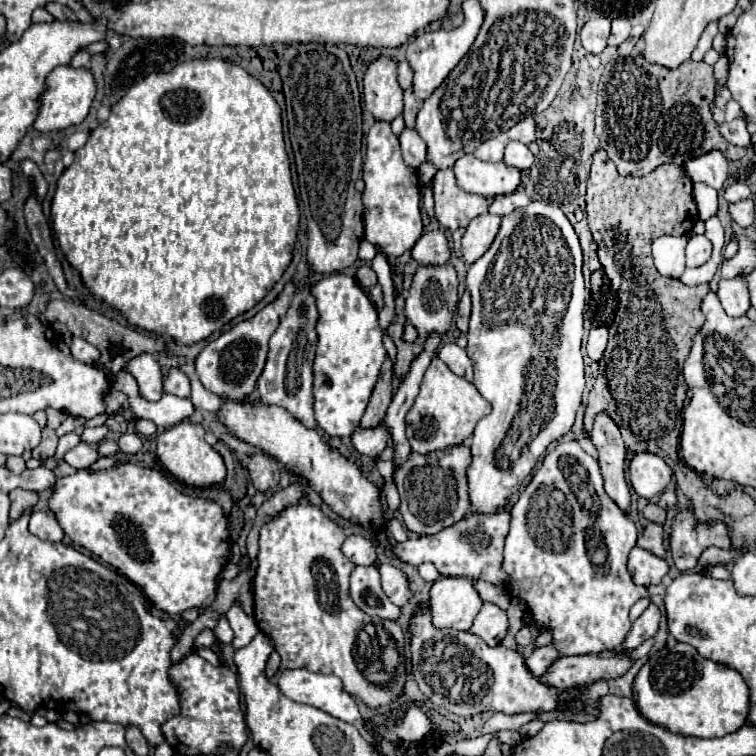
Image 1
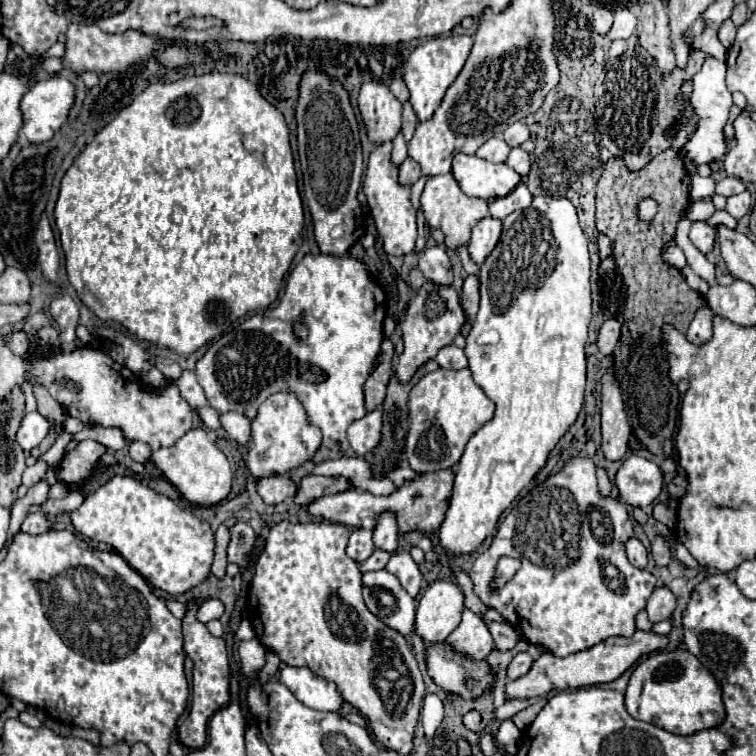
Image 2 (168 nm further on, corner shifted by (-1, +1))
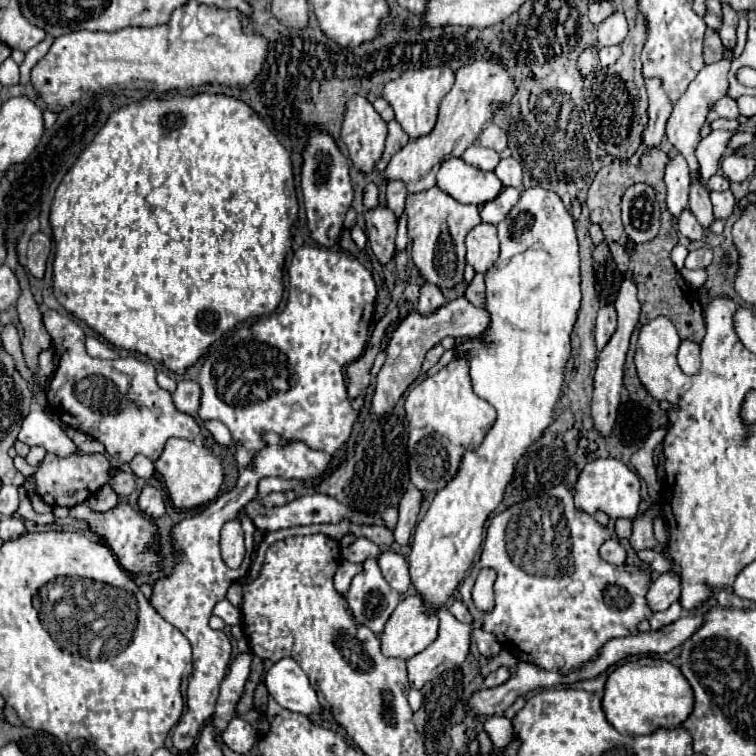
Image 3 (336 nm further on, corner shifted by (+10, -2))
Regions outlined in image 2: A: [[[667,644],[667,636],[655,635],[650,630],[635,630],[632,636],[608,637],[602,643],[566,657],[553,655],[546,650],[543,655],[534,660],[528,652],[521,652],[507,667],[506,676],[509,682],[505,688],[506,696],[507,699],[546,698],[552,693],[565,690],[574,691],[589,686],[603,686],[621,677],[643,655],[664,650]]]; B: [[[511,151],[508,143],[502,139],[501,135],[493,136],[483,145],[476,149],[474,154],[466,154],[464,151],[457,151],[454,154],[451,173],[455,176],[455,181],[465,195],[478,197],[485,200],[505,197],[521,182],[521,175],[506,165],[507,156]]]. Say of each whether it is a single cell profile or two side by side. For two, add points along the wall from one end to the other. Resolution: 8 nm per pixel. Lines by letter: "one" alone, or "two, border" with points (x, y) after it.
A: two, border (534, 660), (525, 674), (509, 680)
B: two, border (474, 153), (492, 162), (505, 163)

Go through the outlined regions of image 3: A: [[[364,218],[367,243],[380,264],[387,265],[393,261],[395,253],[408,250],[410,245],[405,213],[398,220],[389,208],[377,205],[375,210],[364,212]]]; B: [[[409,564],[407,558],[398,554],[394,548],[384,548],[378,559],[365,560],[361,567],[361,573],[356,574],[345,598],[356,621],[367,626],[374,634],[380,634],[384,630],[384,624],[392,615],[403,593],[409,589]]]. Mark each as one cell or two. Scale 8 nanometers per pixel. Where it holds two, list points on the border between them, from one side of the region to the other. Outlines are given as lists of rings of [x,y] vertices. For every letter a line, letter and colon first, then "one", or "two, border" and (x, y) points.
A: two, border (398, 220), (394, 239), (394, 249), (396, 252)
B: two, border (377, 559), (377, 566), (385, 581), (402, 595)

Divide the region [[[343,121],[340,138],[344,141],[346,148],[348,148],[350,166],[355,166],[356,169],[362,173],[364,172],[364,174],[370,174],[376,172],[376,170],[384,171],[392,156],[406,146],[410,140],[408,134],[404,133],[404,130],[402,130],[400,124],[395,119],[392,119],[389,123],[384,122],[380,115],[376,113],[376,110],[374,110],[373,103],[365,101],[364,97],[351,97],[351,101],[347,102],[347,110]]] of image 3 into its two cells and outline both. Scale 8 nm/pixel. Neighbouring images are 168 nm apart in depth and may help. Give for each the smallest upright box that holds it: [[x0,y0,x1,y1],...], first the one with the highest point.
[[340,97,387,174],[376,119,410,171]]

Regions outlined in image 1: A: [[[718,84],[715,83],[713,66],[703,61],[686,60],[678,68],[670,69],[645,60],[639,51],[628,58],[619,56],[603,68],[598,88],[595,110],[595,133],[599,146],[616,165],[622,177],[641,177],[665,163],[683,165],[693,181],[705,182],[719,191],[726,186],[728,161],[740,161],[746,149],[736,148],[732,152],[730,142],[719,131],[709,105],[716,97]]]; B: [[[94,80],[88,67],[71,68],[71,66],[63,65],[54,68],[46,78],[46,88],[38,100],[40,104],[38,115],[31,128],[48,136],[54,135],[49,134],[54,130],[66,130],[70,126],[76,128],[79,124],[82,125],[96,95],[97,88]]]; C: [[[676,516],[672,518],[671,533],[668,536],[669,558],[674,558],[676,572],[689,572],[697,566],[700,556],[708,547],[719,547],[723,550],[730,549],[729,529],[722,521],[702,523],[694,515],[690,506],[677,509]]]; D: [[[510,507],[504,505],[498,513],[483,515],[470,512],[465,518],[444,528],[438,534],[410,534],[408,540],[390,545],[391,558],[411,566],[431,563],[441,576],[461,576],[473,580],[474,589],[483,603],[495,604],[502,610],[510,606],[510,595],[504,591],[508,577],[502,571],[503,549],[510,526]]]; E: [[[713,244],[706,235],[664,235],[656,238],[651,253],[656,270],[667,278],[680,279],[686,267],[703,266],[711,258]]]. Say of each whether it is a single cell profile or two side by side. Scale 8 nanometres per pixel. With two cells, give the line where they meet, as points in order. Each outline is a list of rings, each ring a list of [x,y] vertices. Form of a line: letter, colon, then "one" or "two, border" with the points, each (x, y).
A: two, border (727, 161), (722, 152), (714, 148), (703, 154), (689, 157), (683, 165)
B: one
C: one
D: two, border (473, 580), (475, 578), (484, 579), (503, 588)
E: two, border (689, 235), (684, 248), (684, 263), (687, 266)

